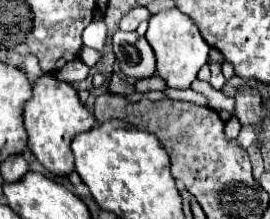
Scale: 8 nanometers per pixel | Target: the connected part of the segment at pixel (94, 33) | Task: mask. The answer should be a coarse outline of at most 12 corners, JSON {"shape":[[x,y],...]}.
{"shape":[[103,18],[83,30],[83,44],[95,50],[101,48],[103,32],[107,32]]}

